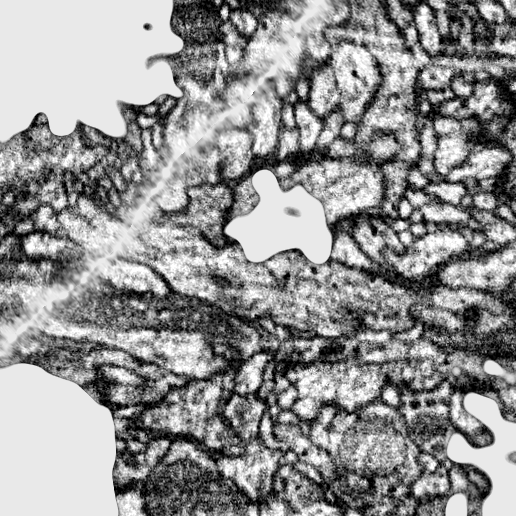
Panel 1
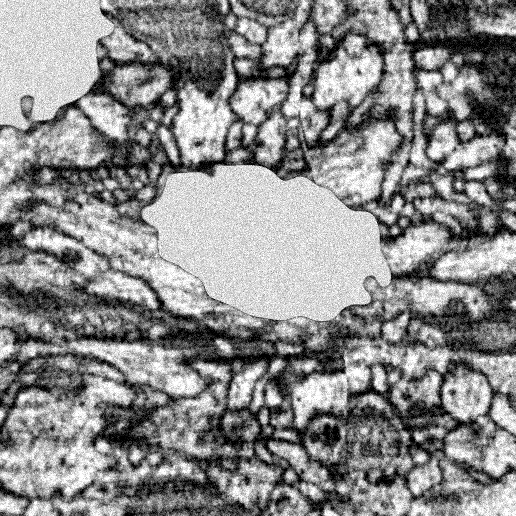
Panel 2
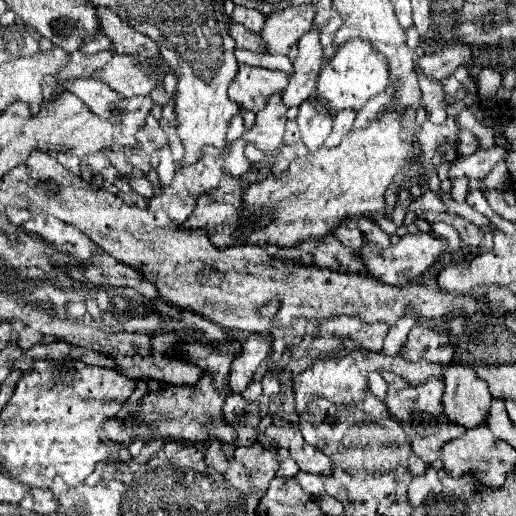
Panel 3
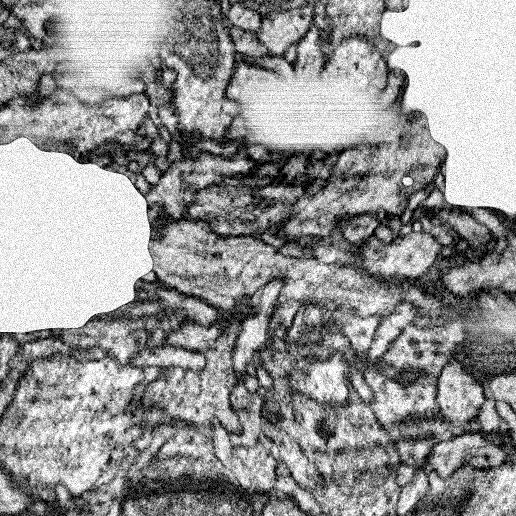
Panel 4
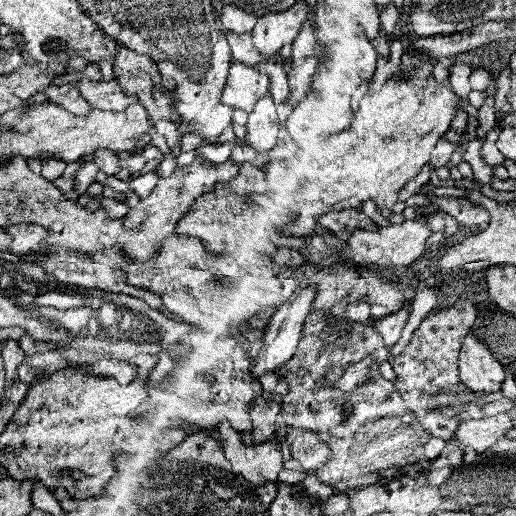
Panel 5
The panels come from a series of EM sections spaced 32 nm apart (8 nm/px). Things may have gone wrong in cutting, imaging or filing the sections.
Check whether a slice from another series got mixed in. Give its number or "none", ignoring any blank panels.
none

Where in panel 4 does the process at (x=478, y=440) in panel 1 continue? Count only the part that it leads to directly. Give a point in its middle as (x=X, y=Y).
(x=461, y=395)

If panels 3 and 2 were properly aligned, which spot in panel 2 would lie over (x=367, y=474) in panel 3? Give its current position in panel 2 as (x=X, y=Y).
(x=366, y=464)

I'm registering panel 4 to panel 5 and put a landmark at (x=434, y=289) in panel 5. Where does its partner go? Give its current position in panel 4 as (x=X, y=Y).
(x=417, y=301)

